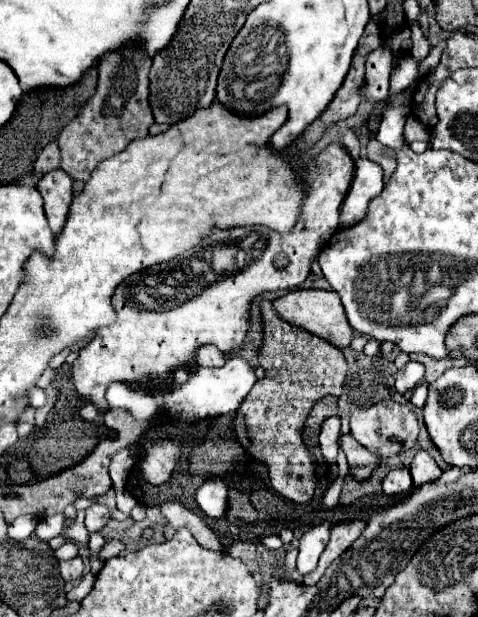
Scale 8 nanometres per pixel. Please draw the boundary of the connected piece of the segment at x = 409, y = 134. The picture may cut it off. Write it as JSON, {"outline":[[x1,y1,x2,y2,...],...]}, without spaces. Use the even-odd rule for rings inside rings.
{"outline":[[410,116,406,120,406,126,404,126,404,140,410,144,414,140,424,140,428,142,430,140,430,130,426,126,422,126,414,116]]}

